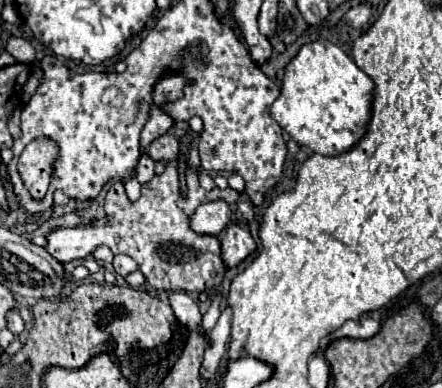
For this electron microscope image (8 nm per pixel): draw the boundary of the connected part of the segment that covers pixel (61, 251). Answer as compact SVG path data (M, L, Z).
M174 162L166 164L166 172L162 176L154 176L150 182L142 186L142 196L132 202L124 192L124 184L114 184L106 194L106 218L108 222L102 228L96 226L76 226L76 228L58 228L48 234L46 250L60 264L68 264L72 260L82 260L94 252L98 242L110 246L110 250L132 256L138 262L140 272L146 278L146 284L154 290L164 292L210 292L220 286L226 274L226 266L220 256L220 242L216 236L196 234L190 228L192 214L196 208L210 200L226 200L238 202L242 192L232 188L220 190L204 190L198 184L196 170L186 168L186 192L180 192L178 168Z

